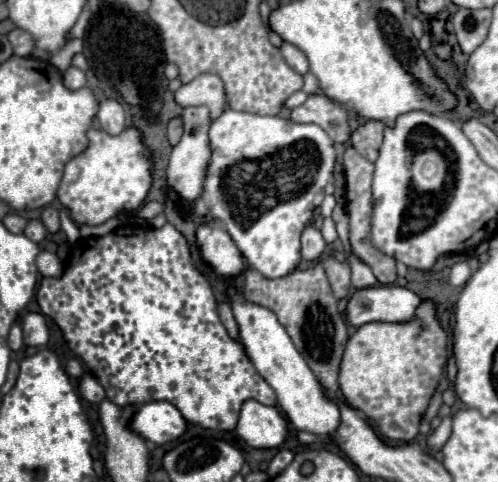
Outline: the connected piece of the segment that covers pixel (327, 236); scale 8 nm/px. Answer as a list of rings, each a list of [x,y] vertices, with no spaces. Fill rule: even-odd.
[[[324,218],[324,226],[322,226],[322,236],[328,244],[332,244],[336,238],[338,238],[338,232],[336,232],[336,226],[334,226],[334,220],[332,218]]]

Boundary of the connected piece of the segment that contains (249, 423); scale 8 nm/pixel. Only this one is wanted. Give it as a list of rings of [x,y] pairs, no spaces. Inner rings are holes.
[[[246,400],[236,434],[252,448],[278,448],[288,436],[288,422],[276,406]]]

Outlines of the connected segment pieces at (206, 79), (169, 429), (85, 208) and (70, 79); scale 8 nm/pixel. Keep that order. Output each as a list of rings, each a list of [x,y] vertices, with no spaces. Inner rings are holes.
[[[200,74],[196,80],[182,84],[174,100],[180,108],[186,106],[208,106],[210,108],[210,122],[214,122],[226,106],[226,96],[224,96],[224,84],[216,74]]]
[[[170,402],[142,404],[130,422],[130,428],[134,432],[154,444],[166,444],[170,440],[180,438],[186,432],[186,426],[188,422]]]
[[[134,126],[112,136],[100,128],[88,130],[88,148],[74,156],[66,168],[58,188],[58,200],[70,210],[70,218],[82,226],[102,224],[118,214],[134,212],[142,206],[152,186],[152,152],[142,142],[142,132]]]
[[[72,66],[72,68],[68,68],[62,74],[62,80],[64,80],[64,86],[68,90],[78,90],[78,88],[82,88],[86,84],[86,74],[82,70],[78,70],[78,68]]]

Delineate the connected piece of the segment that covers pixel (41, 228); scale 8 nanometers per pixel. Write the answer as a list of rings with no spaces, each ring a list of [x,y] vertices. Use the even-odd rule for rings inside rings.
[[[30,220],[28,226],[26,226],[26,230],[24,230],[24,234],[30,240],[34,240],[34,242],[42,242],[44,236],[46,236],[46,226],[40,220]]]

